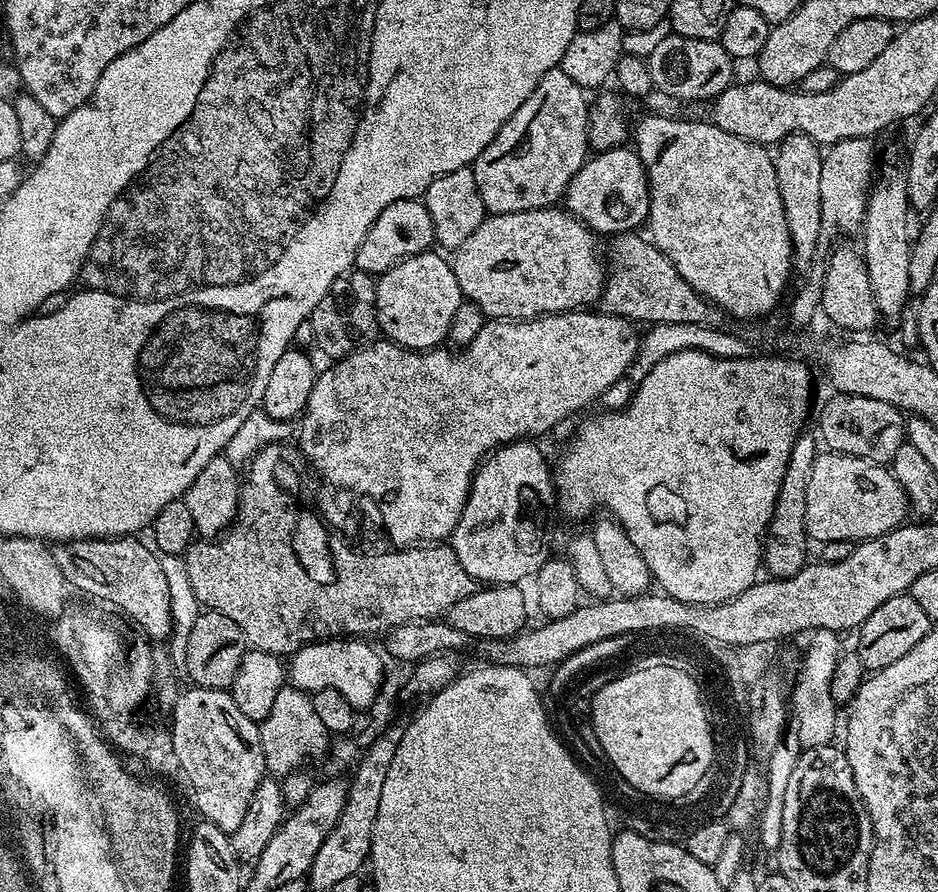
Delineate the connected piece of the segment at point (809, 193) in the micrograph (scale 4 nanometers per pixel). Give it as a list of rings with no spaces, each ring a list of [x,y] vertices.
[[[791,132],[780,141],[778,151],[774,156],[778,194],[782,194],[782,210],[786,210],[792,254],[797,265],[808,264],[815,258],[816,246],[822,241],[822,148],[805,132]]]

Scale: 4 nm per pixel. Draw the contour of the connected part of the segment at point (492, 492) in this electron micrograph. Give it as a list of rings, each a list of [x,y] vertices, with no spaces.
[[[531,439],[516,440],[512,444],[503,444],[496,451],[484,457],[476,476],[472,479],[472,489],[468,495],[466,506],[462,510],[462,518],[458,518],[458,526],[454,526],[450,537],[450,547],[458,554],[458,562],[466,569],[466,574],[481,585],[494,584],[519,585],[520,580],[531,577],[549,559],[548,552],[548,515],[558,504],[554,472],[550,460],[540,453],[539,443]]]

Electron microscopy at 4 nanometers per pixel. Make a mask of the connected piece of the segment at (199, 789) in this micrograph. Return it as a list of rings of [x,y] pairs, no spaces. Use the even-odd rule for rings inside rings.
[[[195,686],[189,689],[189,692],[184,690],[179,693],[171,719],[174,749],[180,763],[179,771],[184,772],[189,786],[192,787],[196,808],[201,812],[199,815],[214,822],[218,830],[231,834],[242,823],[246,806],[250,806],[250,798],[254,798],[254,790],[258,790],[258,782],[266,778],[260,726],[257,721],[246,718],[242,710],[238,710],[238,702],[234,702],[231,691]]]

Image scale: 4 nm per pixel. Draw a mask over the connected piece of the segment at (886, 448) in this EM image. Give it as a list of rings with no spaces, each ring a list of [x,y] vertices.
[[[832,394],[820,412],[818,436],[825,449],[887,465],[898,446],[906,442],[906,416],[890,402],[878,402],[878,398]]]

